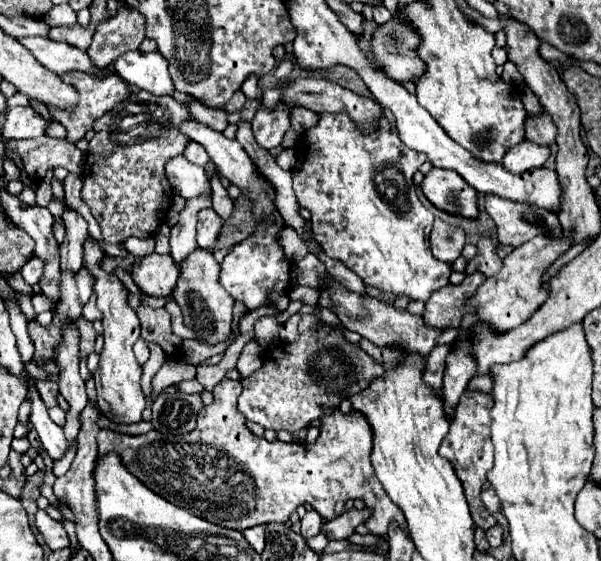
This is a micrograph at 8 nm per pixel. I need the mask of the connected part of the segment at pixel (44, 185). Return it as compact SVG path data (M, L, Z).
M54 168L48 170L46 176L43 180L41 180L37 187L36 204L39 204L39 206L47 207L47 204L49 204L52 200L53 192L50 181L53 177L53 170Z

